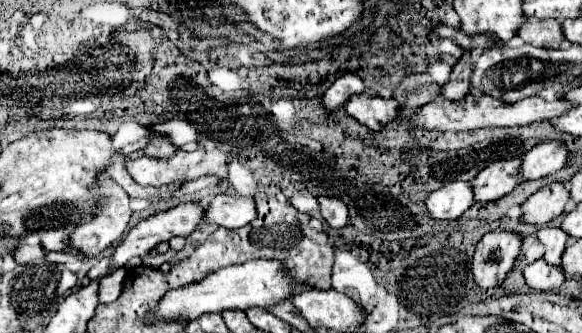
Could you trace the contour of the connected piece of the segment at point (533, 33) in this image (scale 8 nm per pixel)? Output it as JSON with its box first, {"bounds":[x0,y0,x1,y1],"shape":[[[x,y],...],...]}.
{"bounds":[519,19,565,49],"shape":[[[527,19],[523,27],[519,29],[519,37],[535,47],[547,47],[547,49],[559,49],[561,43],[565,41],[561,21],[557,19]]]}

